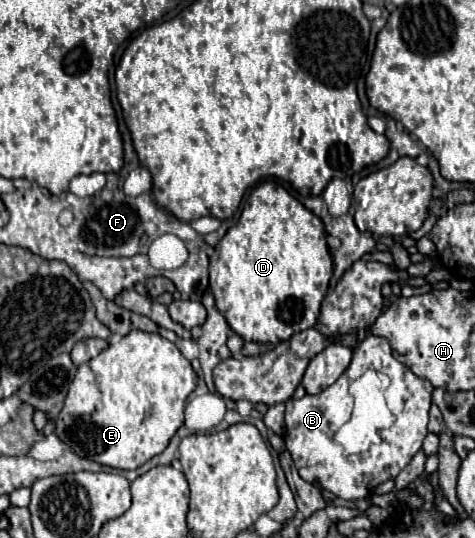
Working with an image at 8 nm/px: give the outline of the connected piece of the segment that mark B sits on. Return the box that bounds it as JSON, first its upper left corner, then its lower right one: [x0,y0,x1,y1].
[285,335,431,499]

